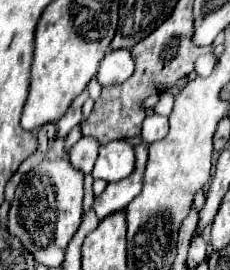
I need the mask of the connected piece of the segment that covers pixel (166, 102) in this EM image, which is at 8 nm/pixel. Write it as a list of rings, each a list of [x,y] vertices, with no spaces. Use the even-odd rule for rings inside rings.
[[[168,89],[168,91],[162,91],[159,96],[159,100],[154,107],[154,112],[169,116],[172,111],[173,104],[174,104],[174,95],[172,95],[172,91]]]

